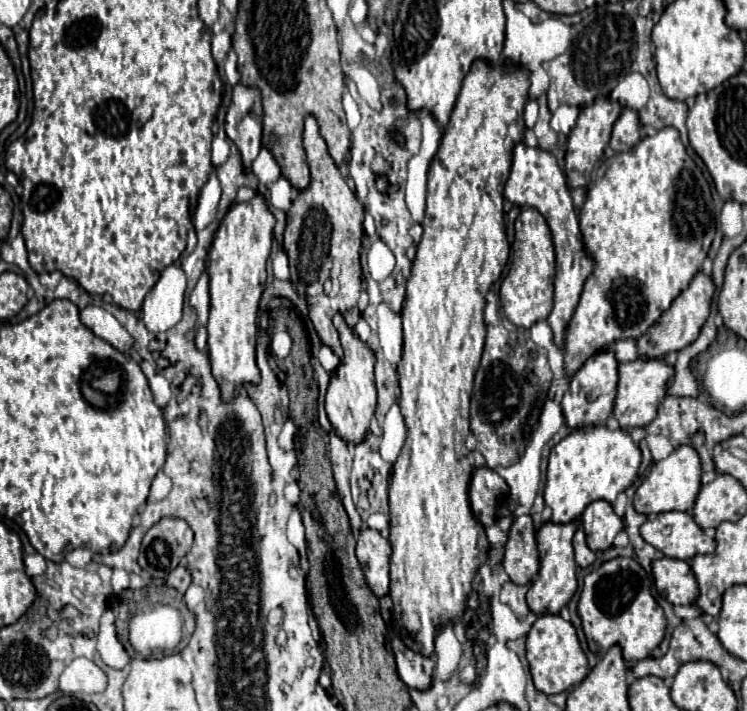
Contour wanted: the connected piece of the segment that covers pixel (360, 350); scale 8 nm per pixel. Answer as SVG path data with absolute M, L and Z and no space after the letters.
M335 313L333 325L339 331L345 355L343 355L339 367L331 373L331 381L329 381L327 395L325 395L325 411L327 411L327 417L333 425L333 429L337 431L337 435L343 437L349 445L355 445L369 431L369 421L371 421L371 417L375 413L375 407L377 407L377 391L375 391L375 377L373 377L375 353L343 321L341 313Z

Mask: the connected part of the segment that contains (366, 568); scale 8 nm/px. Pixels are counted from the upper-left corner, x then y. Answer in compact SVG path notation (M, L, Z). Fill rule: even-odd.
M363 527L357 539L357 559L375 597L389 593L389 555L389 541L379 531Z

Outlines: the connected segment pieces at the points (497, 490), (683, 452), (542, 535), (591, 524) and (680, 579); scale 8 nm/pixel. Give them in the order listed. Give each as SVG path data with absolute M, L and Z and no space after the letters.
M479 467L473 471L473 479L469 485L469 503L473 515L481 521L481 525L489 527L497 521L497 501L509 493L509 487L503 477L499 477L489 467Z
M681 445L667 459L661 459L651 467L647 479L635 491L635 501L633 501L635 511L643 515L663 513L663 511L691 511L701 487L699 479L701 479L699 455L689 445Z
M577 521L567 525L547 523L537 533L537 549L539 549L539 573L533 581L531 589L527 591L527 605L529 609L541 617L543 613L559 613L575 595L577 591L577 577L575 577L575 559L573 559L573 533L577 529Z
M593 501L581 515L587 535L587 547L591 551L605 551L613 545L615 535L623 529L623 521L615 515L607 501Z
M655 559L651 563L651 573L659 595L663 595L671 605L693 605L697 599L697 581L687 561L681 559Z

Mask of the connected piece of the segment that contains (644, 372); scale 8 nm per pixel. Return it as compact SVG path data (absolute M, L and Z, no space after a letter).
M635 359L631 363L619 365L619 387L617 387L613 415L623 431L631 431L633 427L647 427L655 419L657 407L667 395L667 385L671 383L671 379L673 379L673 367L669 367L665 361L659 359L649 359L649 361Z

